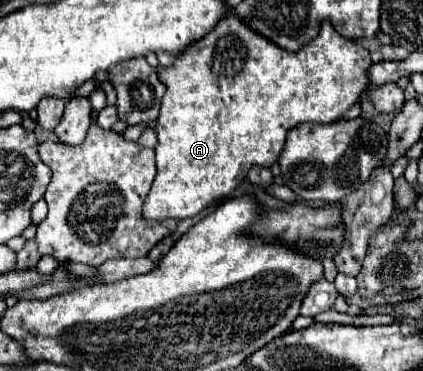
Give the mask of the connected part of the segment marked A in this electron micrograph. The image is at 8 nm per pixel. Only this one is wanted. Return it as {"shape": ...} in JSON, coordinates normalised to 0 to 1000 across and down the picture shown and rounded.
{"shape":[[[560,43],[522,49],[494,92],[452,113],[414,151],[404,178],[371,178],[371,205],[395,232],[381,270],[371,356],[371,474],[343,534],[338,588],[452,588],[513,534],[537,534],[584,480],[593,447],[645,447],[674,394],[683,345],[716,329],[797,329],[872,226],[877,156],[863,129],[811,102],[778,59],[764,59],[754,97],[688,146],[645,124],[631,102],[598,92]]]}

